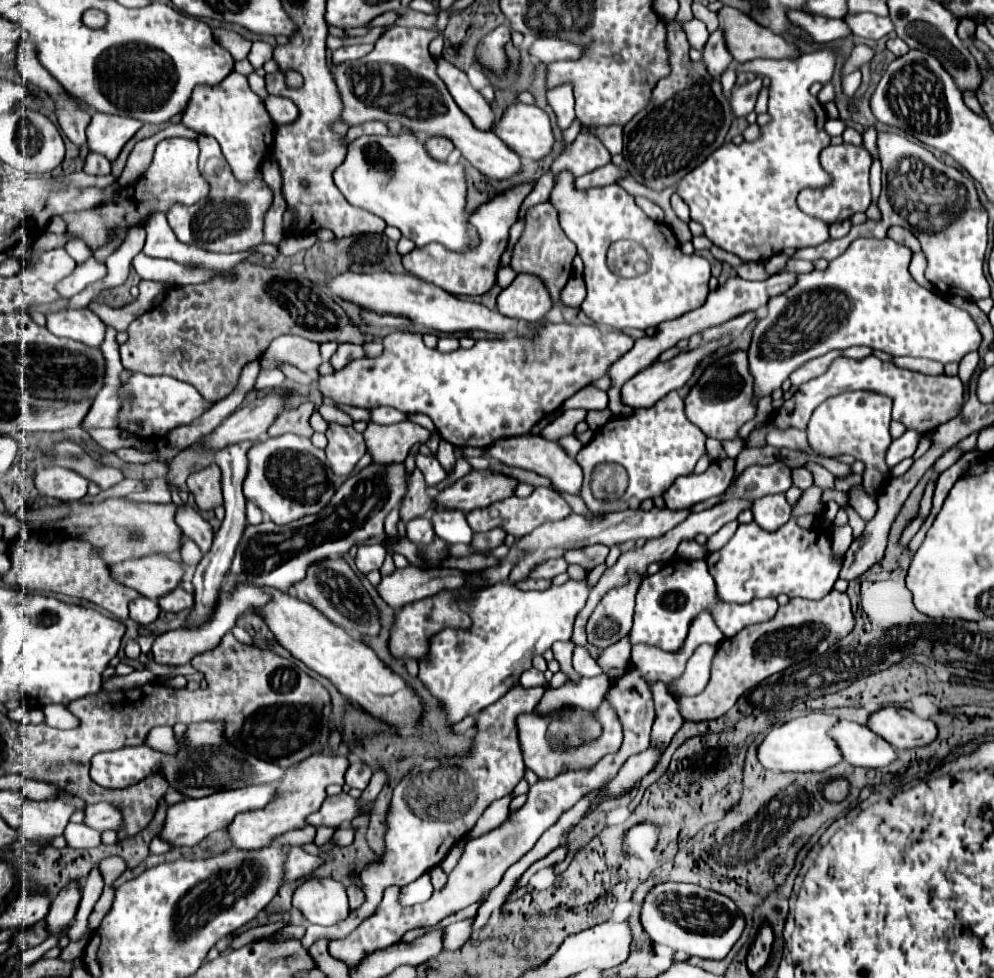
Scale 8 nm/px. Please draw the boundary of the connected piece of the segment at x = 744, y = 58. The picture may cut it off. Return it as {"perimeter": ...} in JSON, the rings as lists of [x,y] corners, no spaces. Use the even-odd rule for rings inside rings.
{"perimeter":[[[722,6],[718,10],[720,28],[724,30],[724,42],[736,62],[748,62],[754,58],[796,58],[796,48],[782,36],[756,24],[752,18],[736,8]]]}

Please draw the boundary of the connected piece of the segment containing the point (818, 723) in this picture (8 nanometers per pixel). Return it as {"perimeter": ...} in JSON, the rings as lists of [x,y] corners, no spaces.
{"perimeter":[[[812,712],[802,718],[794,718],[778,728],[772,728],[758,744],[758,760],[766,770],[776,772],[824,772],[842,762],[836,742],[828,736],[828,728],[836,724],[836,716],[824,712]]]}

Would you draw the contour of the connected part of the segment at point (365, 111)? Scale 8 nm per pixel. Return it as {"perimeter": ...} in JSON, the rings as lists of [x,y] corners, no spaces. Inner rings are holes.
{"perimeter":[[[402,28],[388,30],[370,54],[356,62],[342,62],[332,66],[336,86],[344,102],[344,122],[348,126],[364,124],[368,120],[400,122],[414,134],[444,136],[454,142],[454,148],[478,168],[484,176],[504,180],[520,170],[520,156],[510,150],[494,132],[476,130],[472,120],[456,106],[444,82],[436,74],[436,62],[428,52],[434,30]]]}

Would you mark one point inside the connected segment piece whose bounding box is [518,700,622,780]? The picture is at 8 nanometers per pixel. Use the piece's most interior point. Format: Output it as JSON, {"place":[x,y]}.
{"place":[538,756]}

